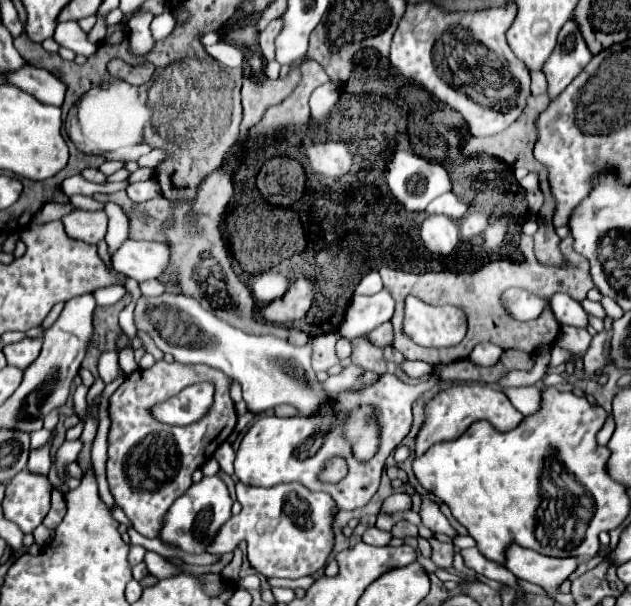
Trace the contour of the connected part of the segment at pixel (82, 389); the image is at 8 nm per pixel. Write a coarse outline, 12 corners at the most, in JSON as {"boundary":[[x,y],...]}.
{"boundary":[[79,385],[73,393],[75,411],[85,421],[85,395],[89,387]]}

